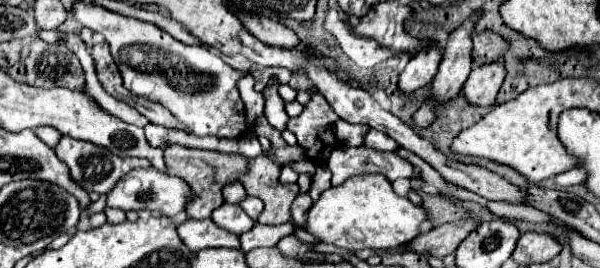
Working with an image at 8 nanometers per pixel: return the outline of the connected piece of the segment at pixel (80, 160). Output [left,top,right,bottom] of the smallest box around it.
[58,136,150,194]

